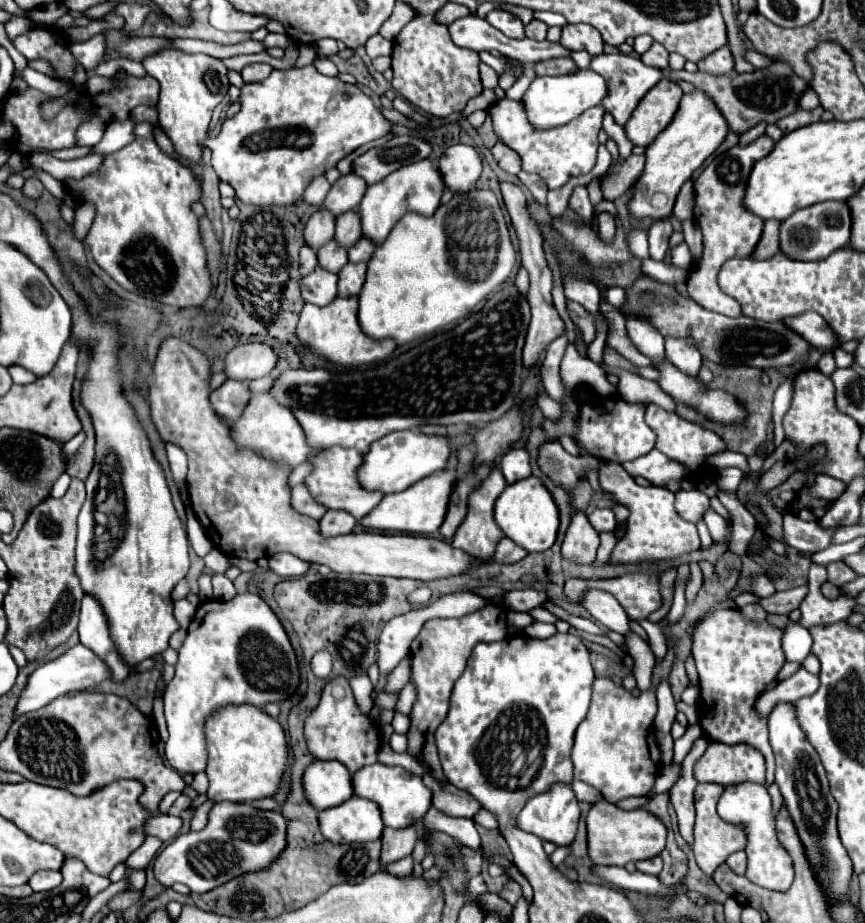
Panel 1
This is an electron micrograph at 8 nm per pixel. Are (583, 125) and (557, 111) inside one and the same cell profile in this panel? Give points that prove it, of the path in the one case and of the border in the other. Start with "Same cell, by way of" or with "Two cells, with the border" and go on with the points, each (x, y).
Two cells, with the border (521, 101), (524, 114), (527, 116), (532, 128), (543, 131), (566, 125), (569, 121), (575, 120), (575, 117), (579, 117), (587, 109), (602, 104)

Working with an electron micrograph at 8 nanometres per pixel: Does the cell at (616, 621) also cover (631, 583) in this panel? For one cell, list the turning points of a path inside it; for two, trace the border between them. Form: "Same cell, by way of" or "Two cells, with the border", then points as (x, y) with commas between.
Two cells, with the border (580, 604), (581, 596), (586, 590), (608, 590), (609, 593), (615, 596), (615, 599), (620, 601), (621, 607), (623, 607), (630, 620)

